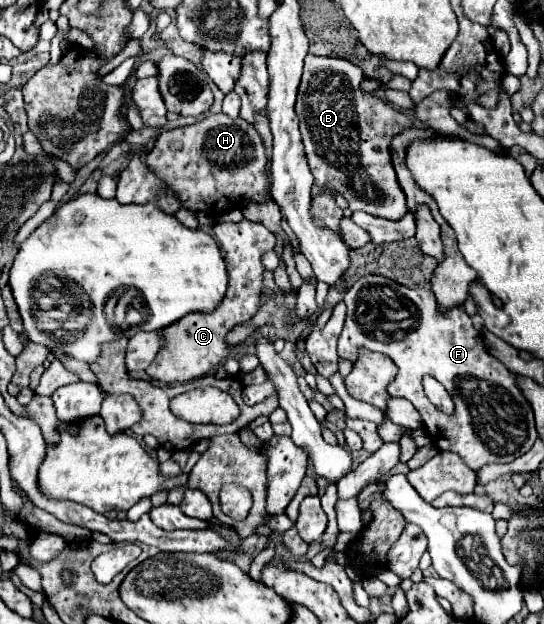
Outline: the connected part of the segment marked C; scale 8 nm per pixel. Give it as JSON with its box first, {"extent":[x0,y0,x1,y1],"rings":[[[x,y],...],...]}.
{"extent":[146,221,276,383],"rings":[[[240,221],[240,223],[216,223],[214,237],[224,253],[224,261],[228,267],[228,291],[212,313],[188,313],[186,317],[178,319],[176,323],[162,329],[164,343],[156,355],[156,359],[148,365],[146,373],[152,379],[166,381],[166,383],[184,383],[206,375],[212,367],[216,367],[222,359],[226,359],[234,345],[226,343],[226,335],[240,323],[250,321],[260,307],[262,295],[262,277],[264,265],[262,255],[276,245],[276,237],[262,225],[254,221]]]}

